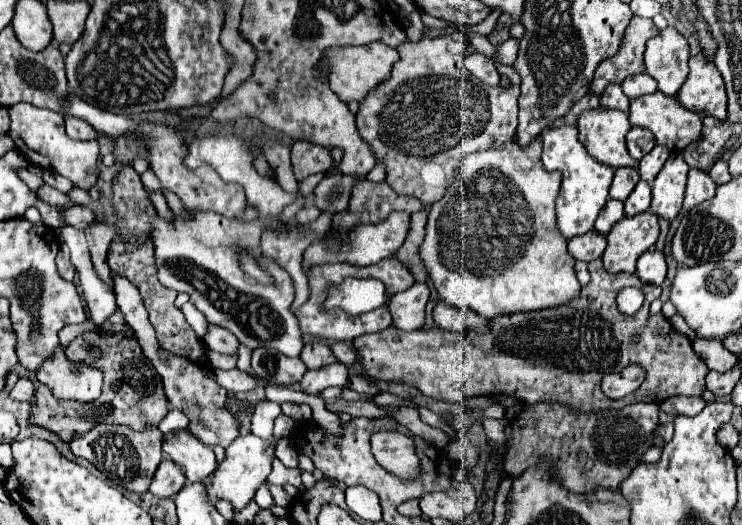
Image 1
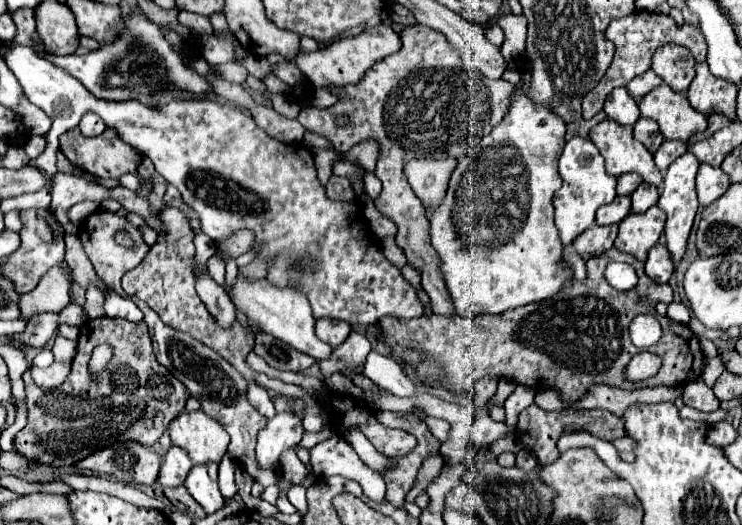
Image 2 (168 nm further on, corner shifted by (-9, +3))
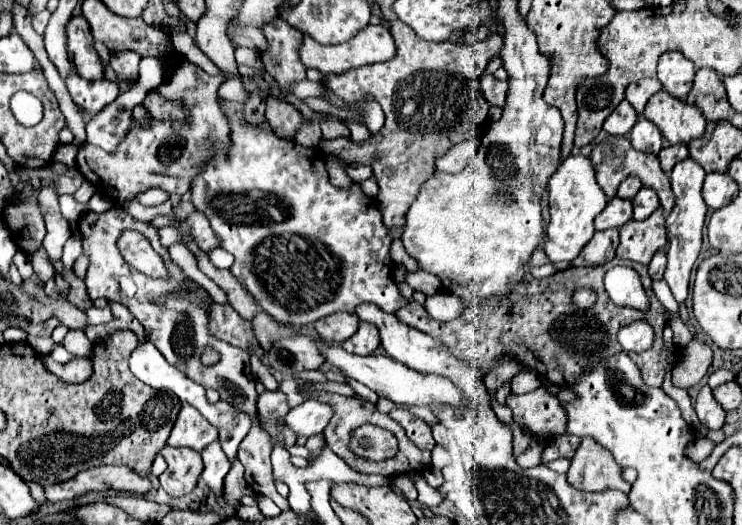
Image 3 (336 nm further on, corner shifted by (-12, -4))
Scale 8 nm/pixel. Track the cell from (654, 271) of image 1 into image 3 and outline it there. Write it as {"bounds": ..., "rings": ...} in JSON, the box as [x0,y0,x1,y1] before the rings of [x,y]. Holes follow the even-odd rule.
{"bounds":[648,251,666,279],"rings":[[[658,251],[658,253],[652,257],[650,265],[648,265],[648,273],[650,273],[652,279],[662,279],[664,271],[666,271],[666,253],[664,253],[664,251]]]}

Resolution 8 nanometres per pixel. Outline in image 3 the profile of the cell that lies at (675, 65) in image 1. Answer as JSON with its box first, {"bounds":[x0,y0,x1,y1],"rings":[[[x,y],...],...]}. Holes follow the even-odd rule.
{"bounds":[658,53,694,99],"rings":[[[664,53],[658,61],[658,79],[664,91],[676,99],[686,99],[692,89],[694,73],[694,63],[684,59],[680,53]]]}

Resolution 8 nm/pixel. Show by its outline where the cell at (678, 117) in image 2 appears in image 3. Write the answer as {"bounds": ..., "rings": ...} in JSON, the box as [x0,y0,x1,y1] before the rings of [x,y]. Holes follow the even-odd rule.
{"bounds":[644,91,706,145],"rings":[[[658,91],[650,97],[644,117],[662,131],[662,137],[670,145],[690,143],[704,135],[706,129],[706,119],[698,107],[674,99],[666,91]]]}

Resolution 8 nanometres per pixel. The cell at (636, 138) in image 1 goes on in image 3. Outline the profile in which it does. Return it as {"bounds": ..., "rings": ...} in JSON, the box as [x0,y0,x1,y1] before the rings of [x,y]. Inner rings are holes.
{"bounds":[630,117,662,155],"rings":[[[642,117],[642,121],[636,121],[636,125],[632,127],[630,141],[632,141],[634,149],[646,151],[646,153],[652,153],[652,155],[658,155],[658,151],[662,149],[660,129],[644,117]]]}

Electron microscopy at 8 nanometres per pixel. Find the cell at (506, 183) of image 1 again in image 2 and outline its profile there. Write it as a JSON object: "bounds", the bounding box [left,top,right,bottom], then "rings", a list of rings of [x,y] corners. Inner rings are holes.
{"bounds":[427,70,573,317],"rings":[[[523,70],[521,78],[521,88],[513,96],[505,120],[481,144],[465,152],[451,174],[441,206],[433,214],[427,214],[431,246],[441,258],[441,272],[453,296],[455,312],[464,317],[501,314],[509,308],[547,300],[573,280],[573,270],[563,266],[565,246],[553,222],[553,194],[563,184],[557,172],[557,160],[565,144],[565,122],[553,116],[549,108],[537,108],[527,98],[529,70]]]}

